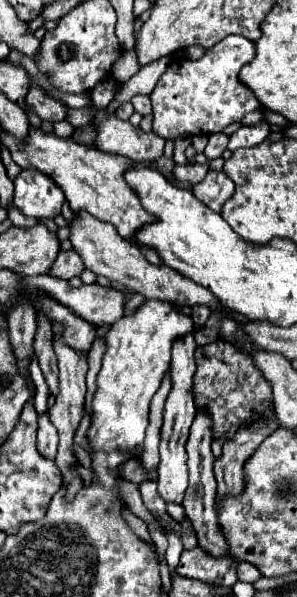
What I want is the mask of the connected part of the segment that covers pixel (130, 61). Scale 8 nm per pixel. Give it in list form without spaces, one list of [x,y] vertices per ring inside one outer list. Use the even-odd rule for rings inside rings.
[[[129,50],[129,52],[123,52],[121,58],[115,62],[113,66],[113,74],[115,74],[115,80],[123,84],[123,76],[133,76],[139,72],[139,64],[135,60],[135,52]]]

